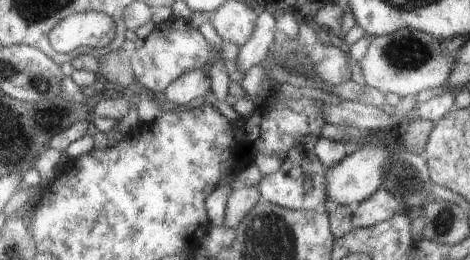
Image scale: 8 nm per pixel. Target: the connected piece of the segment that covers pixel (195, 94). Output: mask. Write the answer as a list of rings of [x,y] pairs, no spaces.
[[[207,69],[192,70],[176,78],[167,88],[163,89],[159,98],[167,100],[184,108],[189,104],[201,101],[201,98],[210,92]]]

